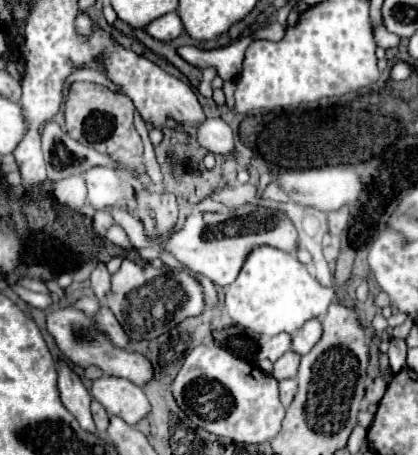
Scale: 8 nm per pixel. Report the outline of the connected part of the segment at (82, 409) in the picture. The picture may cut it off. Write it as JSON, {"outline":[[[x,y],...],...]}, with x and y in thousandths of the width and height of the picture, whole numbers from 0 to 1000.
{"outline":[[[139,802],[139,851],[144,851],[144,877],[153,895],[187,921],[191,938],[211,952],[230,952],[220,912],[215,912],[215,864],[196,846],[191,829],[158,802]]]}

